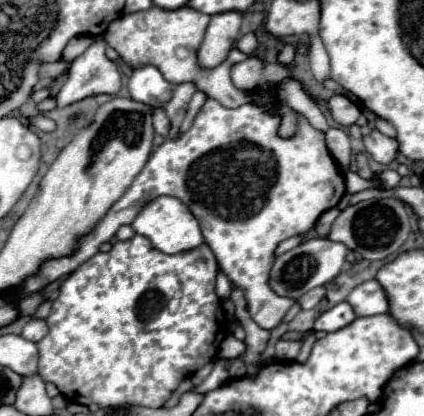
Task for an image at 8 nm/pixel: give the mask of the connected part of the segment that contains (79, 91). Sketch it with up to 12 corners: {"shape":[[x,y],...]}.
{"shape":[[105,40],[73,60],[57,106],[117,94],[121,74],[105,56]]}

